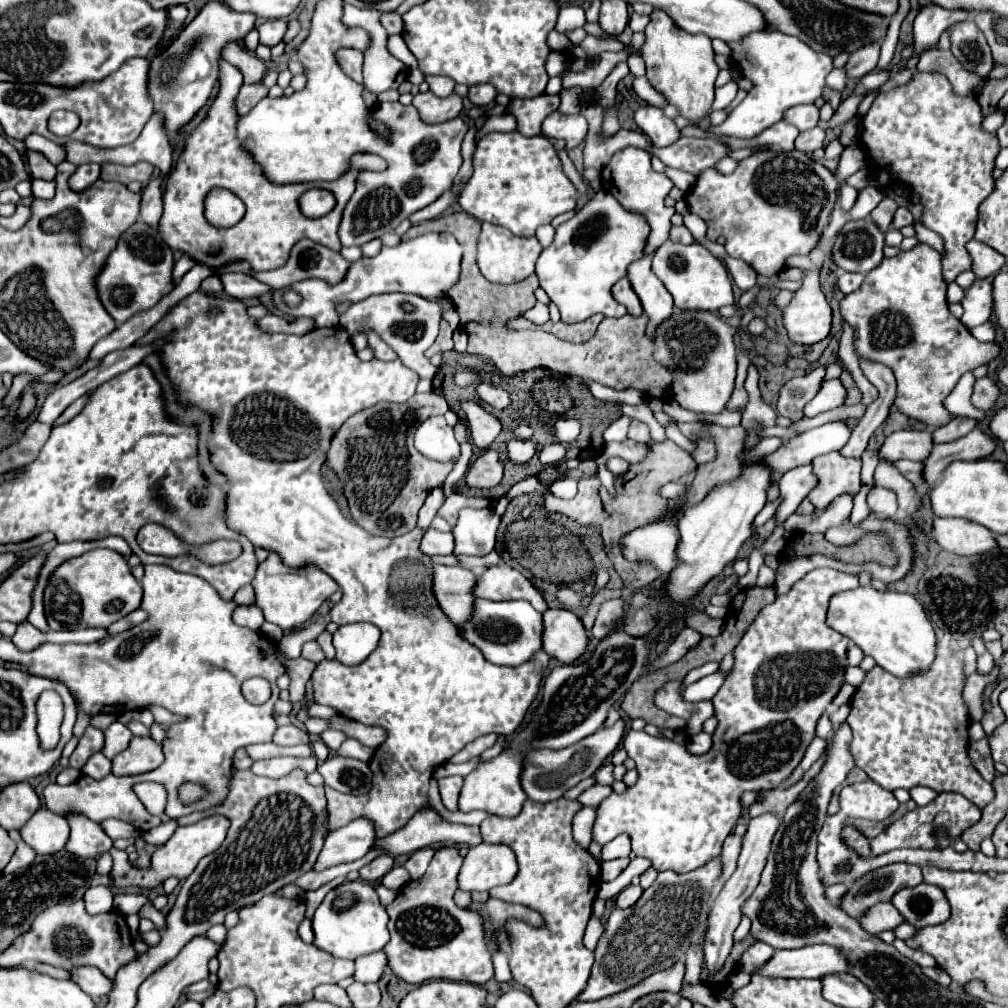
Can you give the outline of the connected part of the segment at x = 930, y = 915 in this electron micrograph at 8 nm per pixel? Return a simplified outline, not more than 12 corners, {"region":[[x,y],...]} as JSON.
{"region":[[937,885],[903,887],[891,903],[917,929],[949,919]]}

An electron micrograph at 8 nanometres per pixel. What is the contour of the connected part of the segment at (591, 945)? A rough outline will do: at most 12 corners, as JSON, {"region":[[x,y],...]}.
{"region":[[592,915],[583,944],[594,951],[604,929],[600,919]]}

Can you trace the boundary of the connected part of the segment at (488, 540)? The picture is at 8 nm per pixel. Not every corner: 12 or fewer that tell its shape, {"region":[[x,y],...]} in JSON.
{"region":[[463,509],[453,527],[455,553],[487,555],[499,515]]}

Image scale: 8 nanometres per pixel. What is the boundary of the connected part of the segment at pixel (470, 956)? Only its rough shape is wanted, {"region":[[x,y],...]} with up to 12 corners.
{"region":[[439,849],[387,905],[383,951],[407,983],[493,979],[483,919],[453,903]]}

